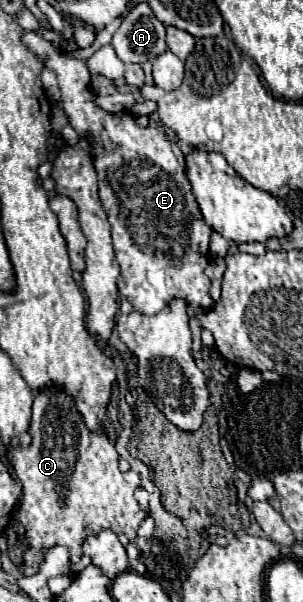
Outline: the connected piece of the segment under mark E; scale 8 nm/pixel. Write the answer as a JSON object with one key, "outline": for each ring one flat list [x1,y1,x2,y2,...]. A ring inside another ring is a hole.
{"outline":[[23,30,21,40,45,68,57,74,61,104,69,124,79,136,89,138,93,144,99,196,111,224,115,256,121,266,117,280,119,294,131,302,133,310,147,316,163,310,173,298,181,298,197,308,215,306,215,300,209,296,211,280,205,274,211,228,203,222,185,166,173,154,165,132,157,126,137,126,131,112,111,114,99,108,83,60,67,56,57,44,33,30]]}

